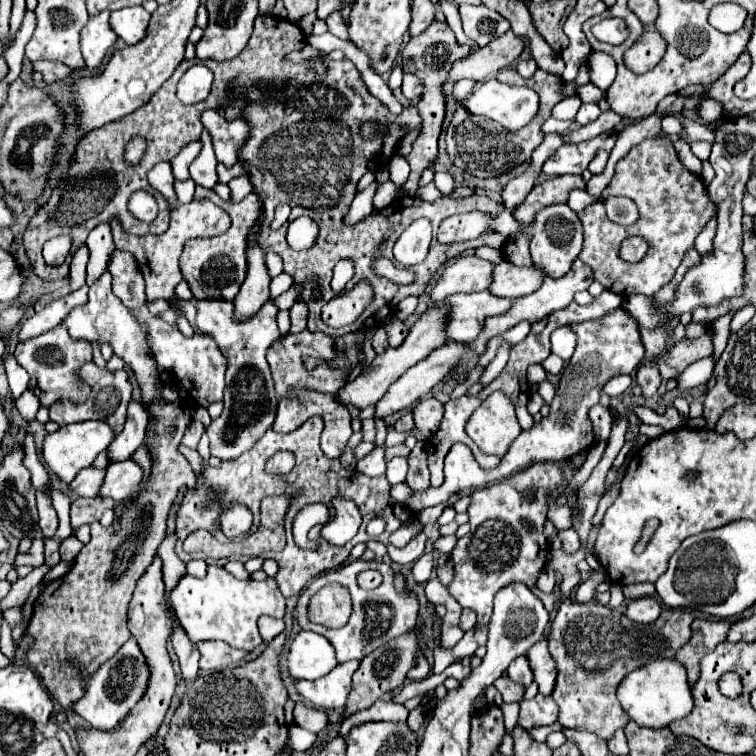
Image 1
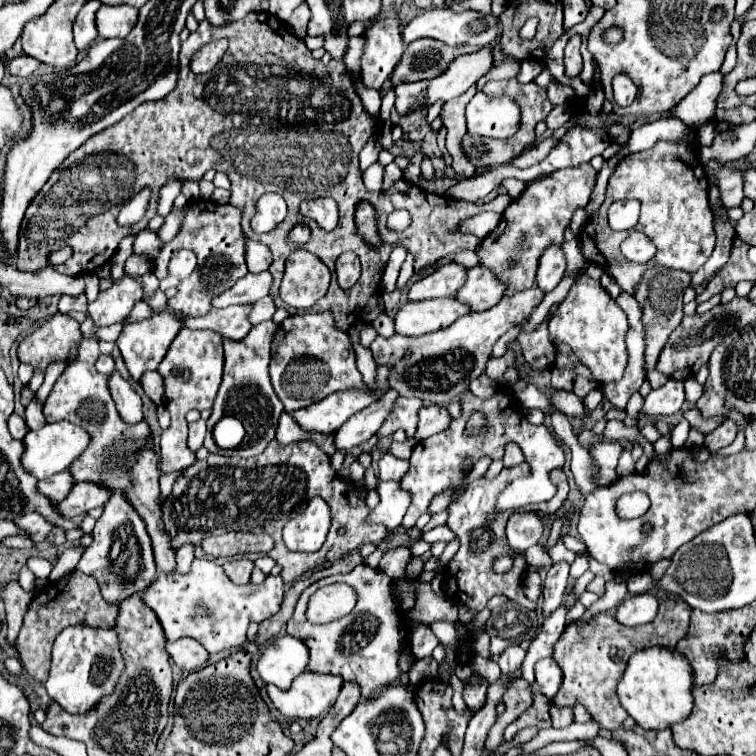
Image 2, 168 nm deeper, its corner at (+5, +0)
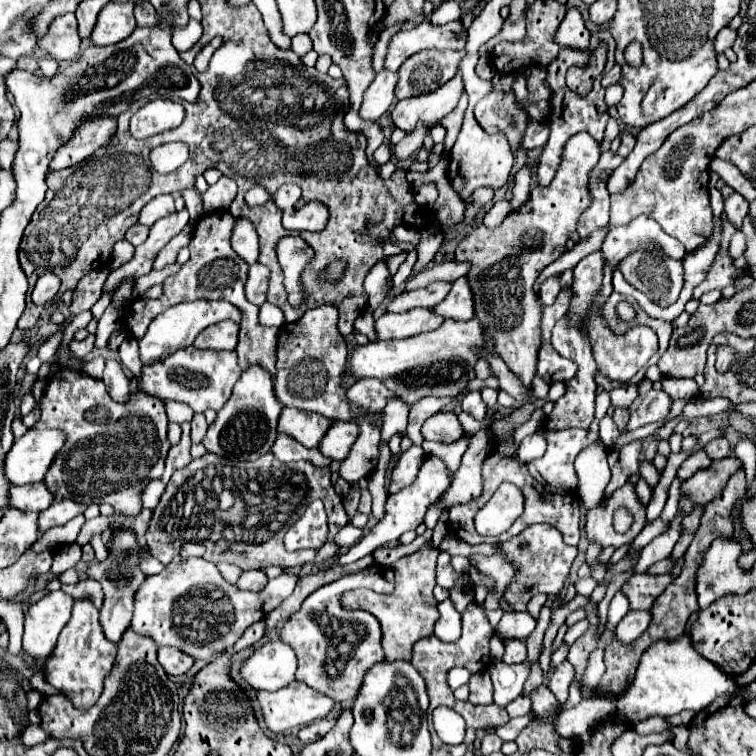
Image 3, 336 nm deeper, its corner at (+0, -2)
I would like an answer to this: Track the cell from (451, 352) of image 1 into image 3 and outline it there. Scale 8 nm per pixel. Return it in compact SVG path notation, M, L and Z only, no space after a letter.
M336 421L334 427L330 427L328 435L324 435L318 449L336 461L344 461L358 439L358 433L360 427L356 421Z

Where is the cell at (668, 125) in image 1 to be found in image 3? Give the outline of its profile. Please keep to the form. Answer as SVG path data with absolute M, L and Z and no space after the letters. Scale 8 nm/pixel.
M732 193L726 197L726 207L724 207L728 219L734 223L736 229L740 229L742 225L742 219L746 217L748 213L748 201L740 195L740 193Z

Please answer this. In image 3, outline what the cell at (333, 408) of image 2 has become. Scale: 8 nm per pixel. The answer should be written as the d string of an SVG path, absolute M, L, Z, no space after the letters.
M284 409L278 421L278 433L292 435L296 441L300 441L304 447L314 449L320 445L326 431L332 427L332 419L324 419L320 413L310 411L296 411L296 409Z

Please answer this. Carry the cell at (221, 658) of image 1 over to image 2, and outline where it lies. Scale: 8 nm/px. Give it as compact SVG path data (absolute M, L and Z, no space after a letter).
M179 639L175 643L167 643L165 651L171 657L171 661L183 671L197 671L205 667L205 661L209 657L209 653L201 649L199 641L195 639Z

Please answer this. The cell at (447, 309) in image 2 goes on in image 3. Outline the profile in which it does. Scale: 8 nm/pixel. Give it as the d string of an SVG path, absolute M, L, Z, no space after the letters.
M416 307L406 313L384 313L380 319L376 319L376 331L378 339L406 339L434 331L442 323L442 315L436 315L432 309Z

